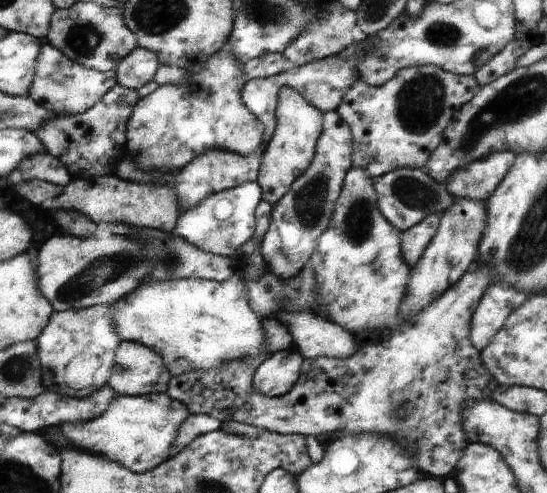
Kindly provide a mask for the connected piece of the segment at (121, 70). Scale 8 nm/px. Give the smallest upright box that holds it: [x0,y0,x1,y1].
[115,47,159,90]

